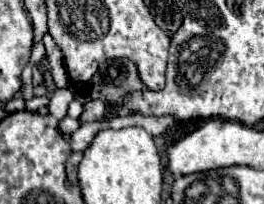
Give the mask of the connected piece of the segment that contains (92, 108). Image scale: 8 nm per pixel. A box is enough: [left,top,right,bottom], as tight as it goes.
[81,101,109,123]

